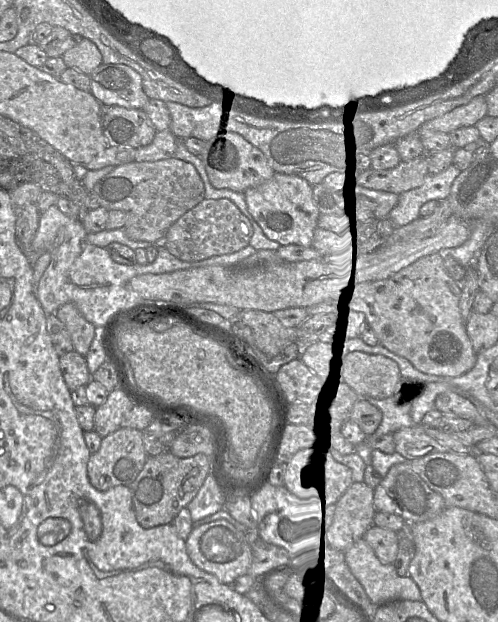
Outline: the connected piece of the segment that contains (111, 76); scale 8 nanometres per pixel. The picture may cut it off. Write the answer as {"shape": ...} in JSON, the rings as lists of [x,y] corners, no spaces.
{"shape":[[[102,63],[89,77],[90,93],[103,107],[143,110],[149,101],[141,75],[127,65]]]}

